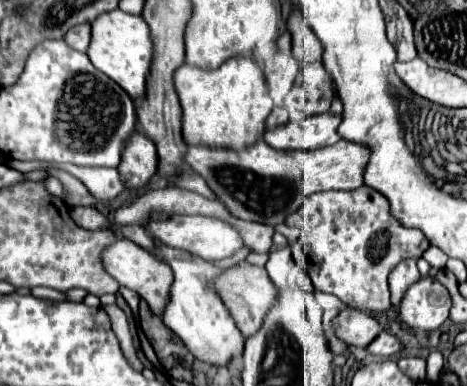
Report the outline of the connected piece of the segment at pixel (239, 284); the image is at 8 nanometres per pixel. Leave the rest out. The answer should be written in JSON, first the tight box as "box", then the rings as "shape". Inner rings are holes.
{"box":[214,262,276,336],"shape":[[[238,262],[236,266],[220,272],[214,278],[214,290],[220,296],[220,300],[224,302],[224,306],[228,308],[232,320],[238,324],[238,330],[244,336],[258,332],[258,326],[262,326],[262,318],[266,316],[266,310],[270,310],[270,306],[274,304],[274,298],[276,298],[276,288],[272,284],[272,280],[268,278],[266,268],[252,266],[248,262]]]}

